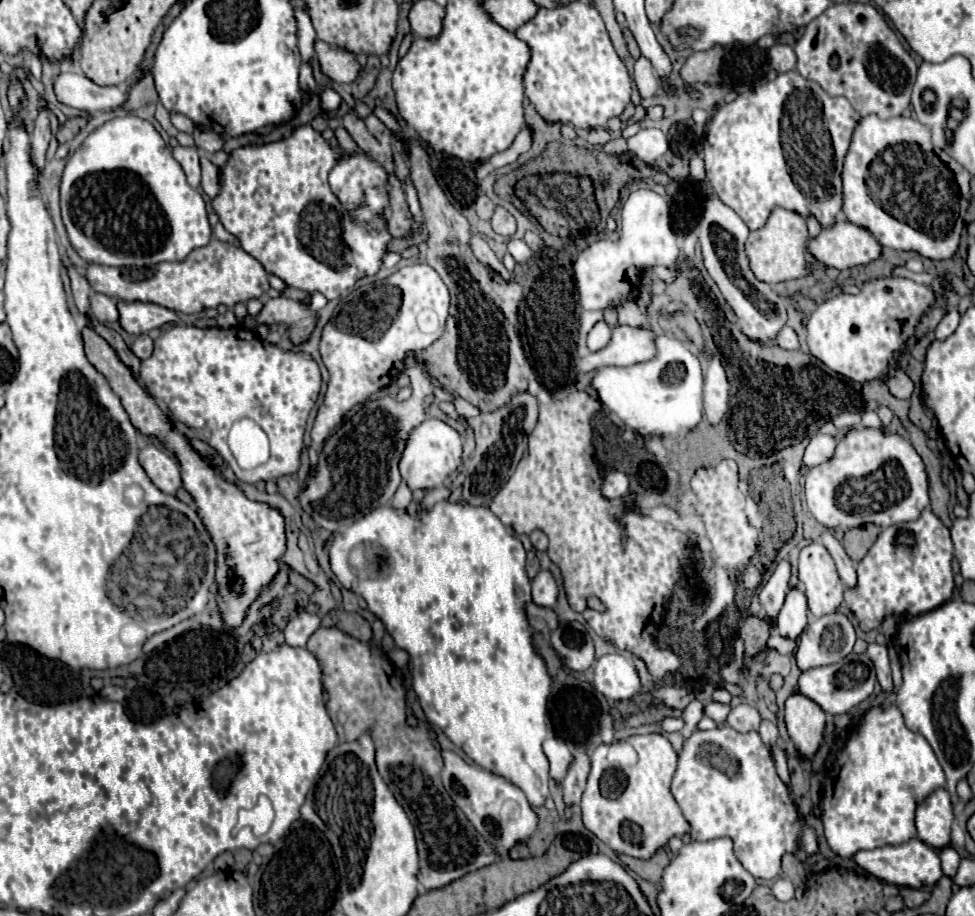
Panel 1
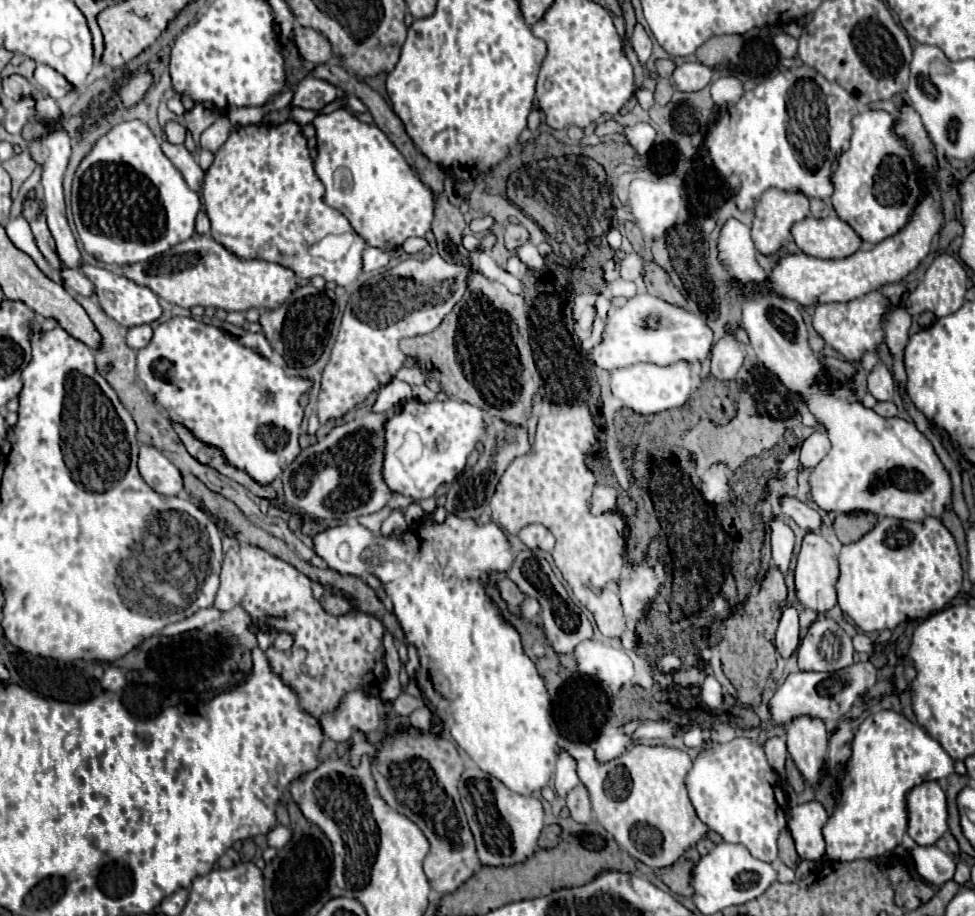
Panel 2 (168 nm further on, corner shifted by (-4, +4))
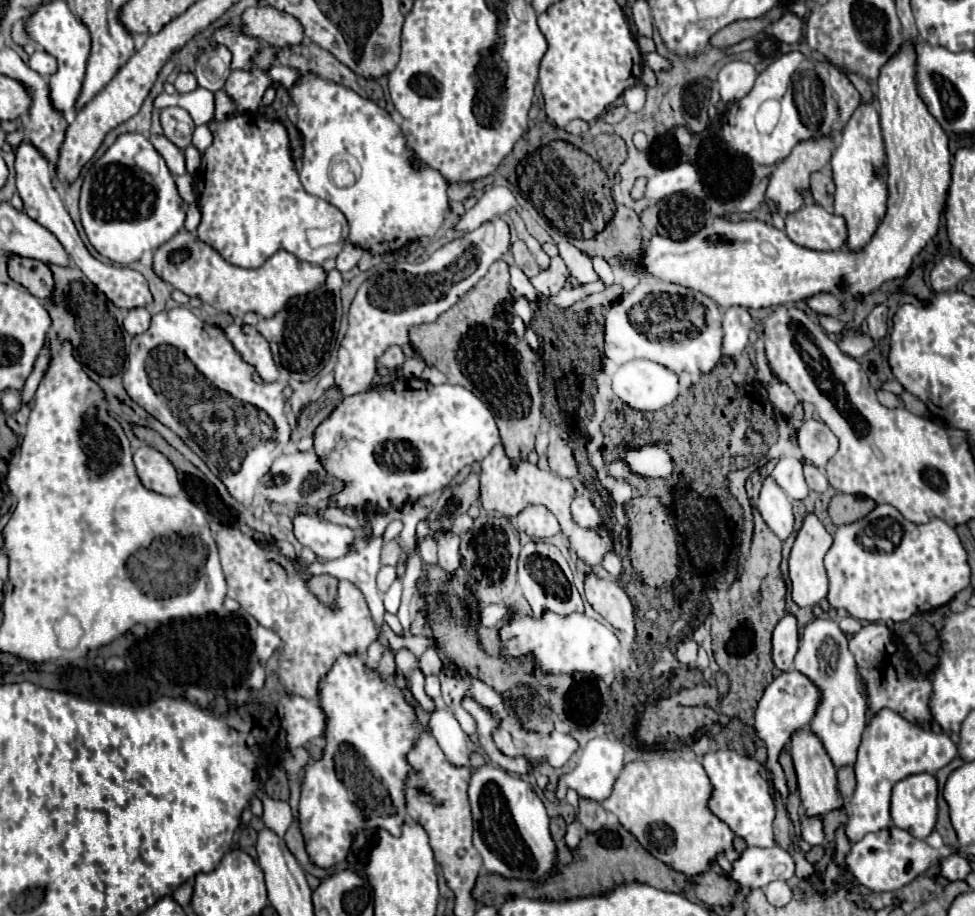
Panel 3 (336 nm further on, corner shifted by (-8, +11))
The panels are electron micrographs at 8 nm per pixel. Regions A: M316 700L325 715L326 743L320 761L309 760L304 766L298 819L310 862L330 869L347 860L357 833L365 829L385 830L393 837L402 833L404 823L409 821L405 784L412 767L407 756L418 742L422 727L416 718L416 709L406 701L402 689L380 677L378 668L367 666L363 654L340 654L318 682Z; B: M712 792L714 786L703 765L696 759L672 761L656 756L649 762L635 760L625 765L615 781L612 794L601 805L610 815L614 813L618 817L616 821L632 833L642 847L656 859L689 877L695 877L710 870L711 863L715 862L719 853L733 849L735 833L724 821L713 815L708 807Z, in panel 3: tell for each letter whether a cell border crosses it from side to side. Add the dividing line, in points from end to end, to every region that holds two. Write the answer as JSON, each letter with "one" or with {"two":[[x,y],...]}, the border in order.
{"A":"one","B":"one"}

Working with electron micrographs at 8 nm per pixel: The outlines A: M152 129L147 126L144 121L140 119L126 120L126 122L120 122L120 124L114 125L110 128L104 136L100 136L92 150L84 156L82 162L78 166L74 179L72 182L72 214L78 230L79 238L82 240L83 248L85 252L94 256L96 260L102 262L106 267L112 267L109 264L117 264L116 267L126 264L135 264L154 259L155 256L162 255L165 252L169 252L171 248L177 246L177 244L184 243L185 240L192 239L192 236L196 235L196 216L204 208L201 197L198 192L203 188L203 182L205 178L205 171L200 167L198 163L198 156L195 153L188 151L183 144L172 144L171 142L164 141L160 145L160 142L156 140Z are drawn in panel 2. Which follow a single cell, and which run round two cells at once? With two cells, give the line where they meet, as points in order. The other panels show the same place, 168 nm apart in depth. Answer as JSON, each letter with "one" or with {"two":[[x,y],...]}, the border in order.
{"A":{"two":[[161,145],[163,153],[179,170],[185,183],[197,193]]}}

